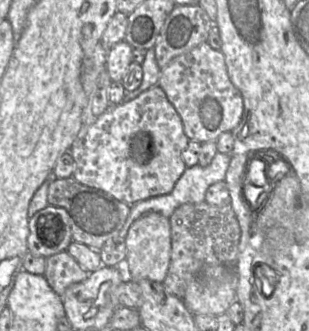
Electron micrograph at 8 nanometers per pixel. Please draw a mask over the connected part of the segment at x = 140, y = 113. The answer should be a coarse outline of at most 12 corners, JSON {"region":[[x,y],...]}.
{"region":[[155,85],[85,122],[72,177],[133,205],[190,139]]}

